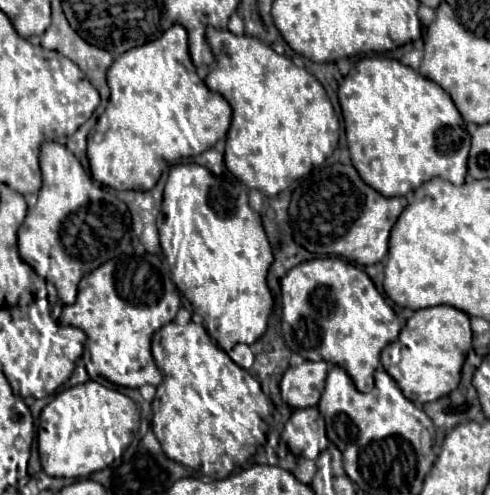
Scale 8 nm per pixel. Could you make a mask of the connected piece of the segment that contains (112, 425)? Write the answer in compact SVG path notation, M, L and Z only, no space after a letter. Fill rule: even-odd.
M95 381L65 389L54 397L39 417L37 445L43 471L51 477L89 477L121 458L137 425L139 411L127 395Z

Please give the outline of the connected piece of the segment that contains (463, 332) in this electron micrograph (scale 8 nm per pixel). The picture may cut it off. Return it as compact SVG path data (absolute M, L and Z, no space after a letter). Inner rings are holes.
M437 305L415 311L401 329L399 337L383 349L381 363L409 401L431 403L457 389L461 365L471 347L470 317L455 307Z

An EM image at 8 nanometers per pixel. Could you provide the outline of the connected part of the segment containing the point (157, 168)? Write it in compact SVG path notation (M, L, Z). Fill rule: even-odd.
M173 25L159 39L119 55L109 67L107 83L111 89L107 109L87 141L91 175L101 185L119 191L149 191L159 181L163 169L181 157L199 155L211 149L219 139L225 139L231 125L229 103L219 93L211 91L195 73L187 47L187 31L181 25Z

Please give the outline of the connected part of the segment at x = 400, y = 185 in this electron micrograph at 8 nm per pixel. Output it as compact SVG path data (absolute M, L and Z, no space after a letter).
M363 57L355 63L339 86L338 100L343 111L347 145L353 167L367 185L373 185L383 197L407 195L425 181L441 177L453 185L463 185L467 175L469 133L451 97L431 79L389 57Z

